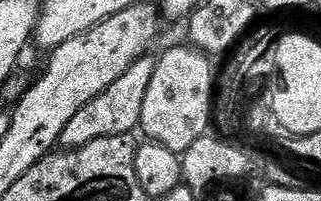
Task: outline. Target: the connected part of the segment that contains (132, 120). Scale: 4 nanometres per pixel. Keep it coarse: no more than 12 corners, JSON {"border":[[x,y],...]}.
{"border":[[138,58],[61,132],[76,150],[139,130],[156,59]]}

